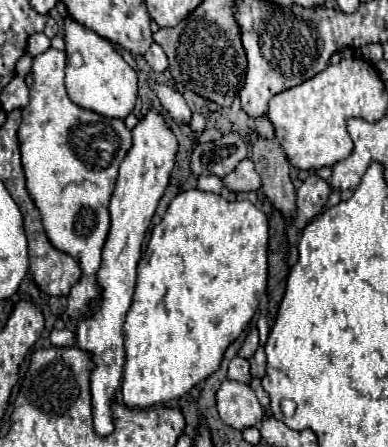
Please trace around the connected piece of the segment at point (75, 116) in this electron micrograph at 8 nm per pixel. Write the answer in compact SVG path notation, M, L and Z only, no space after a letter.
M50 47L34 59L34 85L30 87L30 103L22 109L18 141L26 189L42 215L44 231L50 243L54 243L58 251L74 257L82 269L78 285L70 289L66 309L70 319L82 319L88 315L90 303L100 295L96 273L110 231L108 203L118 177L118 167L130 149L130 129L126 129L122 119L102 117L72 103L64 87L64 69L64 51Z

